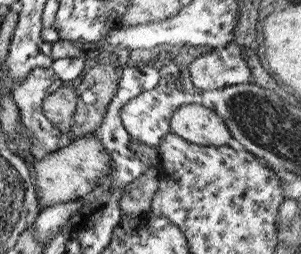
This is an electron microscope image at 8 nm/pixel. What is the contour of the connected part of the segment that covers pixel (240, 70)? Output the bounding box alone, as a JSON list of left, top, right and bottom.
[186,40,250,90]

